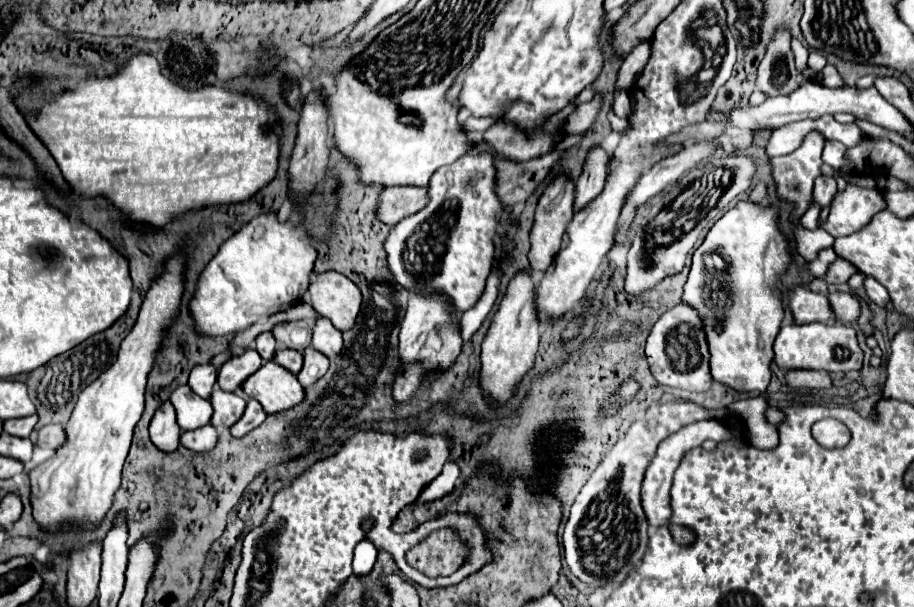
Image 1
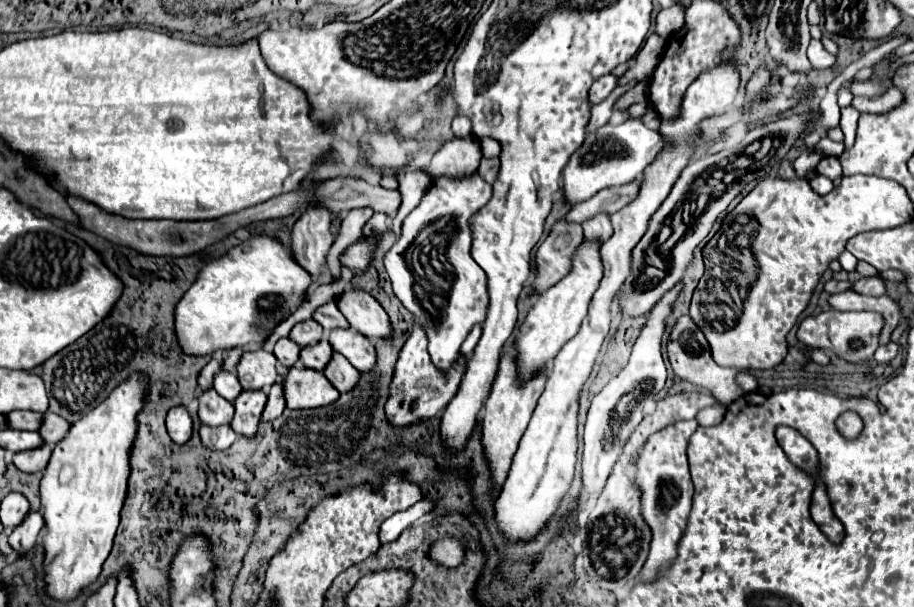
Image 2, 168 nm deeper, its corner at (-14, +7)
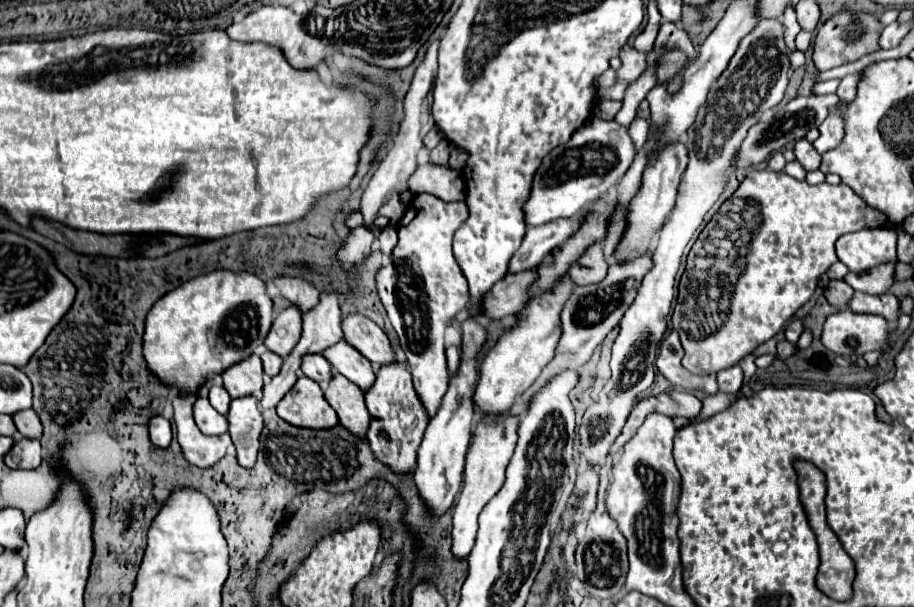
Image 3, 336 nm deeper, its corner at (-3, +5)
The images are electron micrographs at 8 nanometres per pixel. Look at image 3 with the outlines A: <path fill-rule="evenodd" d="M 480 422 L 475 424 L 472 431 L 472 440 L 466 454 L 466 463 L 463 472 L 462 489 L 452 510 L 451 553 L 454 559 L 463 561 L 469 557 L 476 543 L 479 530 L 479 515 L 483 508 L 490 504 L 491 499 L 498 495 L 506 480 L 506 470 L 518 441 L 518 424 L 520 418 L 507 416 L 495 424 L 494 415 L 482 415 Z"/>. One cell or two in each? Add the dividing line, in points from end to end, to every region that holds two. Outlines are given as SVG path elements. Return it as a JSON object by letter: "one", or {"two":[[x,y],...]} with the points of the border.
{"A":"one"}

